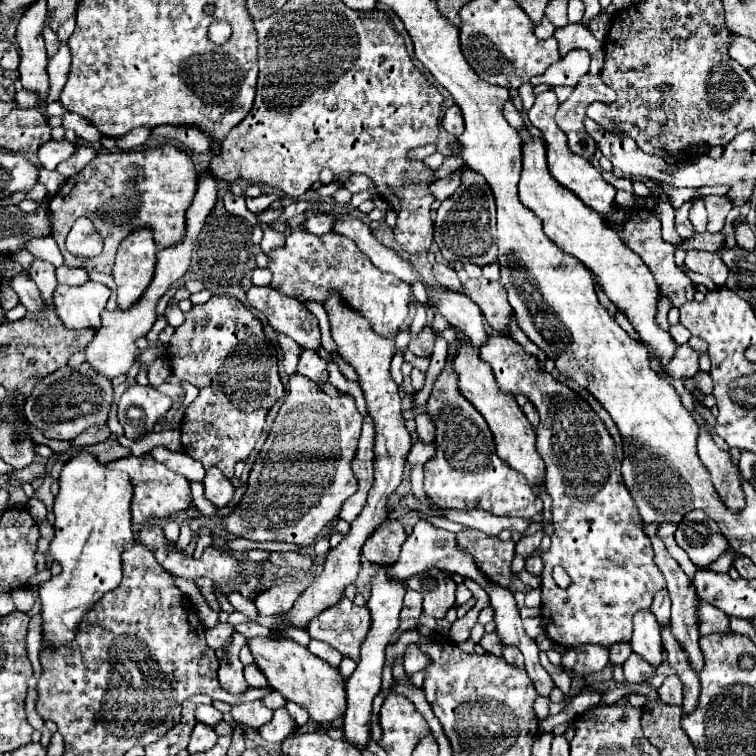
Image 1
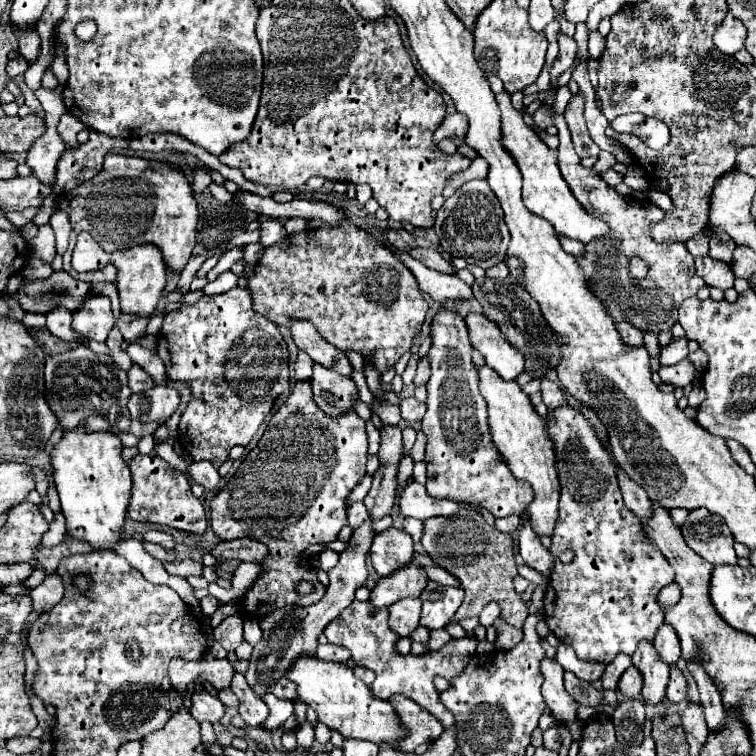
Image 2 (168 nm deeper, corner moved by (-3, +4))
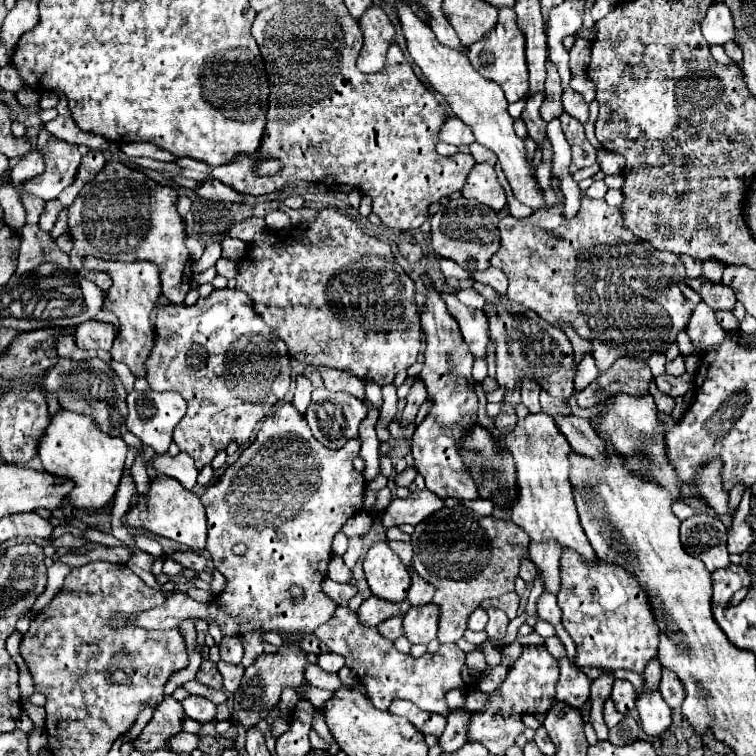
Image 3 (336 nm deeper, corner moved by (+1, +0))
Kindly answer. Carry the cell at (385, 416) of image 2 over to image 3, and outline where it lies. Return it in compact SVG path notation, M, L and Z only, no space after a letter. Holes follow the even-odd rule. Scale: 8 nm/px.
M318 387L312 393L312 401L304 417L316 441L320 441L328 449L342 449L352 437L358 437L358 425L366 417L366 413L368 413L368 405L364 401L350 397L348 393L332 393L326 387Z

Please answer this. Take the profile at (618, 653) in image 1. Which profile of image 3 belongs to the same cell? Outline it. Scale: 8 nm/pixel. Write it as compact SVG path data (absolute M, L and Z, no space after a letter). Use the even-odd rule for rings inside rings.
M602 675L592 681L592 689L590 689L590 723L596 731L598 741L606 741L608 737L608 727L602 719L602 713L604 713L604 703L610 697L612 683L614 683L612 675Z

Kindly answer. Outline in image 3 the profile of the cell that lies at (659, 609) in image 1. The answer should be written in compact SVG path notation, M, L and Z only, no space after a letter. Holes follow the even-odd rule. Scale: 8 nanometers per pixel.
M652 659L644 669L644 691L658 691L660 685L660 661Z

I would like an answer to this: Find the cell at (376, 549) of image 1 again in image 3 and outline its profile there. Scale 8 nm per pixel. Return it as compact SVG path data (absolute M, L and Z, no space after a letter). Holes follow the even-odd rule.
M386 541L374 543L368 549L364 559L364 573L374 597L392 603L406 599L406 591L410 587L408 569Z

